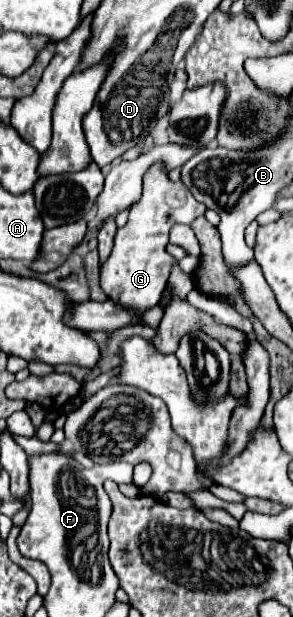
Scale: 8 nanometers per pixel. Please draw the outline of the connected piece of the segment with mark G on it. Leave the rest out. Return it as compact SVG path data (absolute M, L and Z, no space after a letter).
M153 165L143 179L143 195L139 203L129 209L129 221L117 230L111 255L101 267L100 286L107 299L117 307L131 309L139 317L143 317L147 309L159 305L171 267L179 263L165 251L169 231L177 223L189 225L195 217L203 215L205 209L207 207L199 203L181 181L169 181L163 167Z

